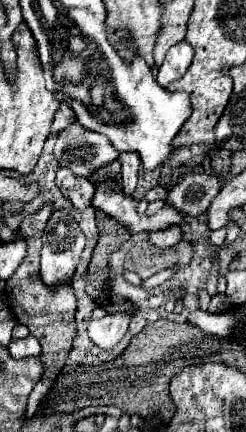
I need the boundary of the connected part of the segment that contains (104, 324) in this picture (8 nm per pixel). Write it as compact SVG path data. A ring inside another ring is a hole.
M112 313L98 321L92 321L88 327L90 341L102 349L112 349L124 337L128 323L130 323L128 313Z

